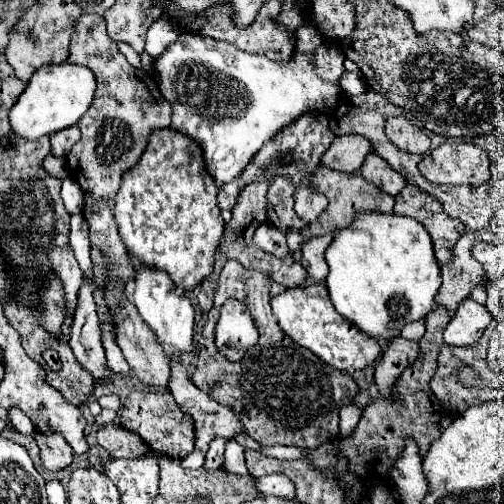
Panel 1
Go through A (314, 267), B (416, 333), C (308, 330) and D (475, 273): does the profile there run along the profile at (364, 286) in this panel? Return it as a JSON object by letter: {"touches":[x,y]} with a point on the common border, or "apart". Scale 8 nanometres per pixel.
{"A":{"touches":[324,257]},"B":{"touches":[406,325]},"C":{"touches":[344,316]},"D":{"touches":[438,289]}}

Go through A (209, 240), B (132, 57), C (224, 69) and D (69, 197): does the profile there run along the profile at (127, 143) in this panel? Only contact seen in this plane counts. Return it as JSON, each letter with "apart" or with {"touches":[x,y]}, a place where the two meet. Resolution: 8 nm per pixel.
{"A":{"touches":[138,160]},"B":{"touches":[125,57]},"C":{"touches":[164,98]},"D":{"touches":[78,184]}}

